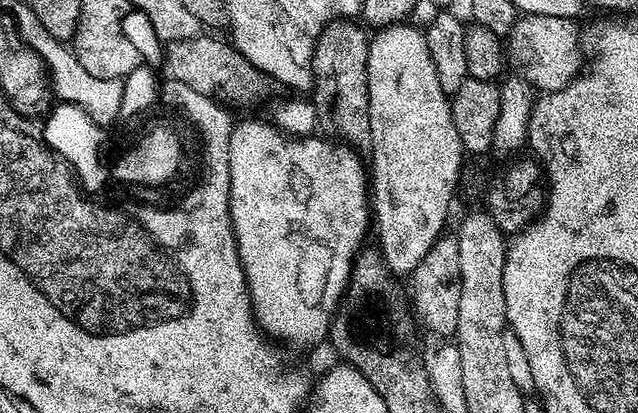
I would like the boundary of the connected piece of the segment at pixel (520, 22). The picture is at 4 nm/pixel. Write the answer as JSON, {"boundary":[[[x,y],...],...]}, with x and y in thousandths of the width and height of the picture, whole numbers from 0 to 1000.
{"boundary":[[[813,39],[793,94],[793,128],[807,174],[845,223],[857,225],[886,213],[904,186],[915,157],[915,114],[908,58],[893,44]]]}

